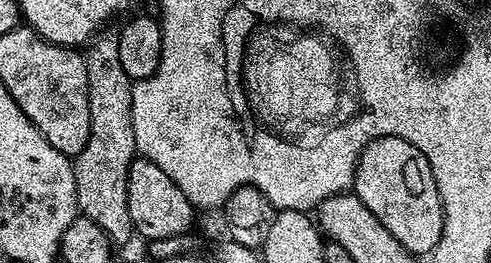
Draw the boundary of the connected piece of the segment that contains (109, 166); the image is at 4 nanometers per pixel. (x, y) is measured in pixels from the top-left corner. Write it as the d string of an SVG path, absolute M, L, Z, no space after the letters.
M96 38L83 55L89 89L90 135L85 149L74 156L72 167L80 214L101 226L102 231L119 246L134 236L128 211L128 169L137 153L132 121L134 84L118 60L116 38L103 38Z

